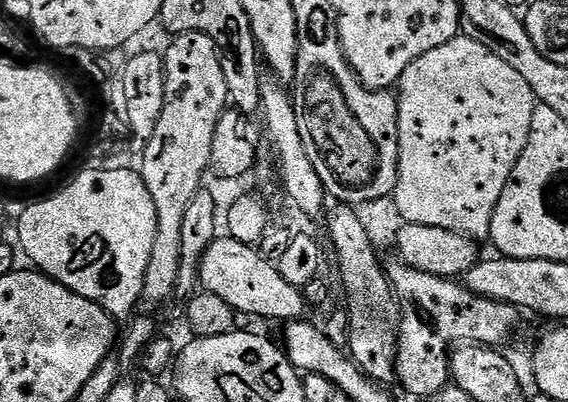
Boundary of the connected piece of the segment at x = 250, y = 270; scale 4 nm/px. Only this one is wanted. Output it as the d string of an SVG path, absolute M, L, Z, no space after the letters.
M214 239L203 254L199 266L201 287L224 298L235 313L259 316L262 320L301 320L307 315L308 303L299 285L285 280L280 270L257 252L258 248L234 239Z

